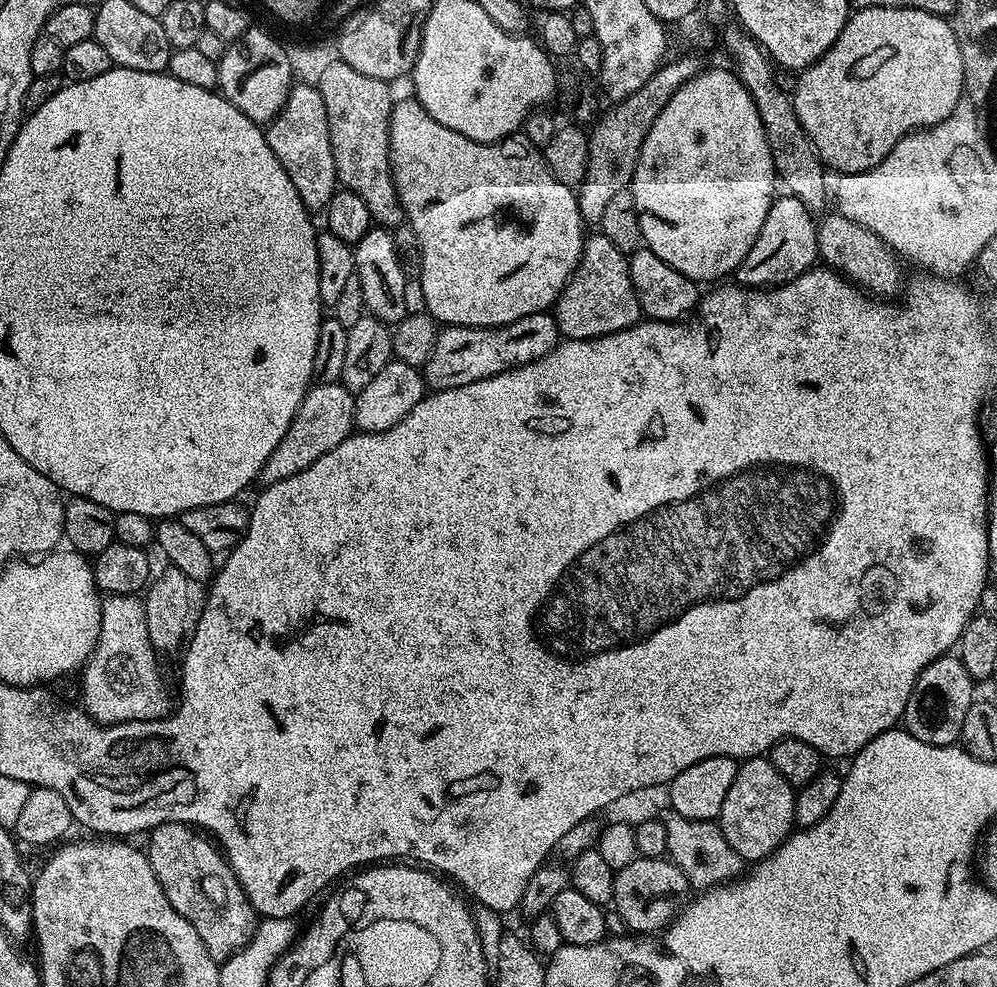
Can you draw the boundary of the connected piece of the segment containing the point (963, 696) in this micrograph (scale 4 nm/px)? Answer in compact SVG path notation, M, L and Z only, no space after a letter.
M945 654L939 656L918 678L906 710L902 717L903 727L914 738L930 742L934 746L952 746L960 740L962 722L966 722L966 710L970 710L974 699L972 693L974 681L959 655Z

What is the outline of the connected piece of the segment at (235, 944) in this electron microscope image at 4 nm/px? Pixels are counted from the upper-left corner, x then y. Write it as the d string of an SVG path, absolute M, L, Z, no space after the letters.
M160 824L147 833L146 839L148 839L148 848L146 847L148 861L166 898L170 898L170 906L174 906L174 910L178 910L178 914L182 914L182 918L186 918L186 922L190 922L190 926L198 930L198 938L202 938L210 958L218 962L230 959L256 935L258 917L250 906L234 870L224 859L223 852L207 835L201 834L188 824Z

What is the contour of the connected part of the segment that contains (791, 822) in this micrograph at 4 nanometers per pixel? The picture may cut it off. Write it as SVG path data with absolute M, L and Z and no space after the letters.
M751 756L736 769L736 777L722 802L718 823L726 842L745 862L765 860L791 836L796 824L796 793L778 770L764 756Z

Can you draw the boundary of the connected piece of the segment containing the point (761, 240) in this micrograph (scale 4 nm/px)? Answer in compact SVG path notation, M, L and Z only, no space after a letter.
M777 195L770 206L770 214L766 214L766 222L762 222L758 238L754 238L754 246L750 246L750 254L746 254L736 269L735 279L758 289L788 284L807 272L817 263L820 250L816 237L818 224L815 219L812 221L812 216L813 213L797 196Z

